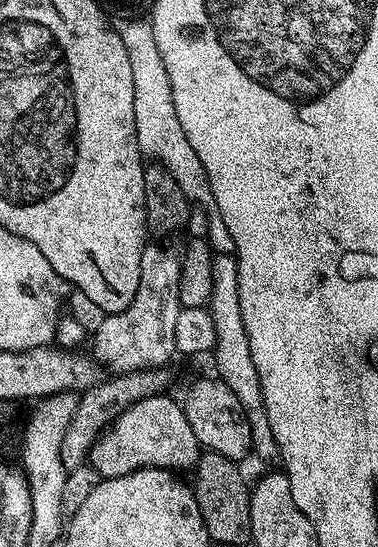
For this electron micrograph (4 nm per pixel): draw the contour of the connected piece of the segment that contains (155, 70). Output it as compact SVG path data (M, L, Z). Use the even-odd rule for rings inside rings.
M152 20L129 21L125 26L120 26L119 32L123 39L123 47L127 47L127 59L131 59L131 76L135 82L135 135L142 154L156 164L167 167L167 171L171 171L171 176L175 178L175 183L183 187L183 195L187 195L190 203L196 208L198 205L205 212L203 233L208 238L213 253L233 253L231 231L227 231L227 226L223 224L223 215L219 215L215 195L211 195L211 183L207 179L207 171L203 169L203 163L199 163L199 155L195 155L195 147L187 143L187 135L183 135L183 127L179 127L179 115L175 115L175 103L171 95L171 79L167 79L167 67L163 67L163 58L159 55L159 47L155 43Z

